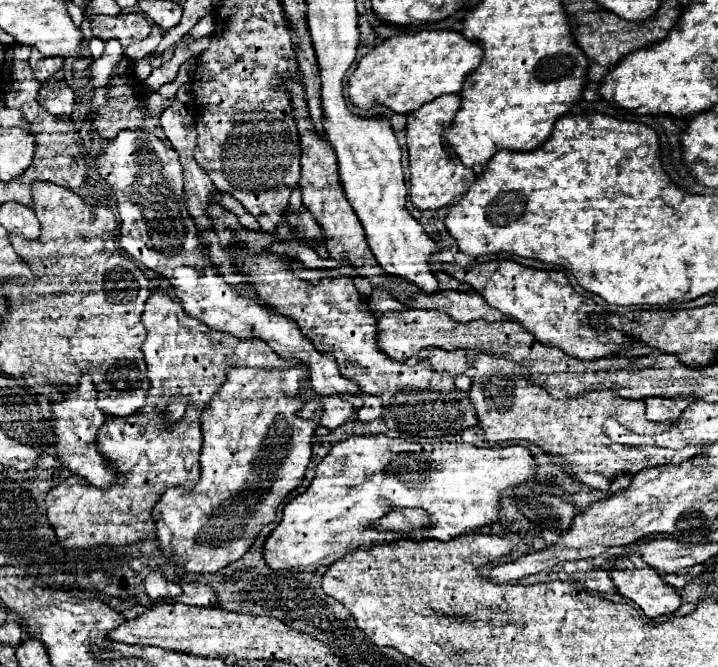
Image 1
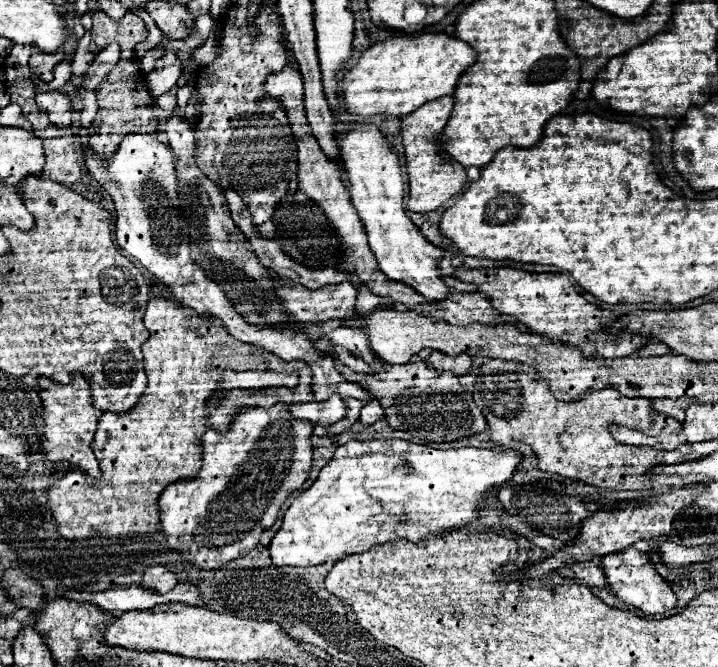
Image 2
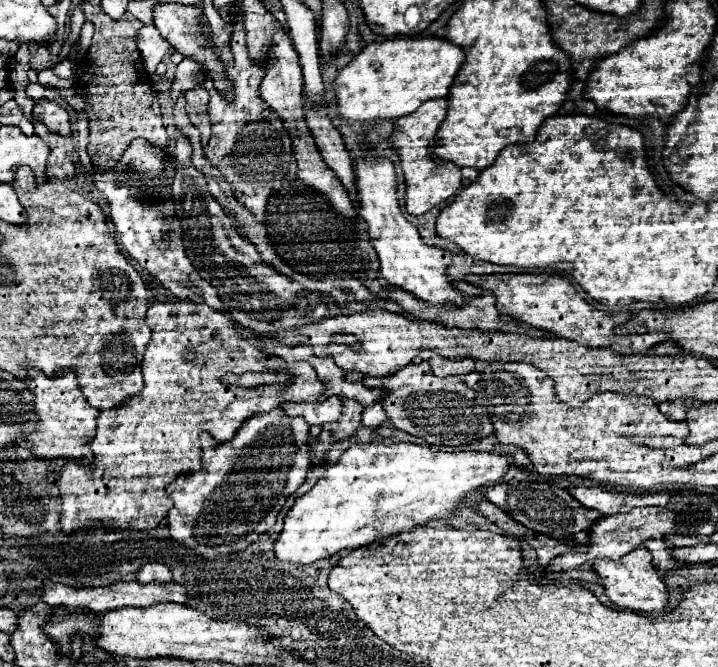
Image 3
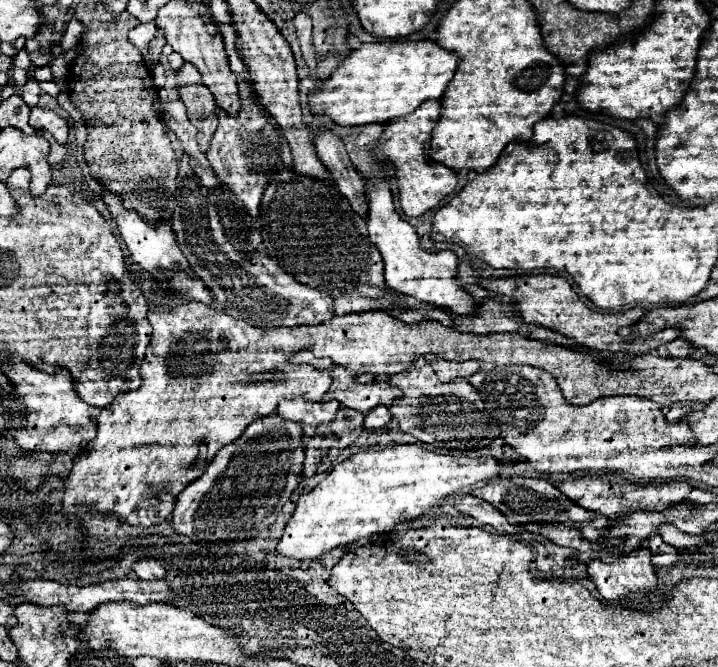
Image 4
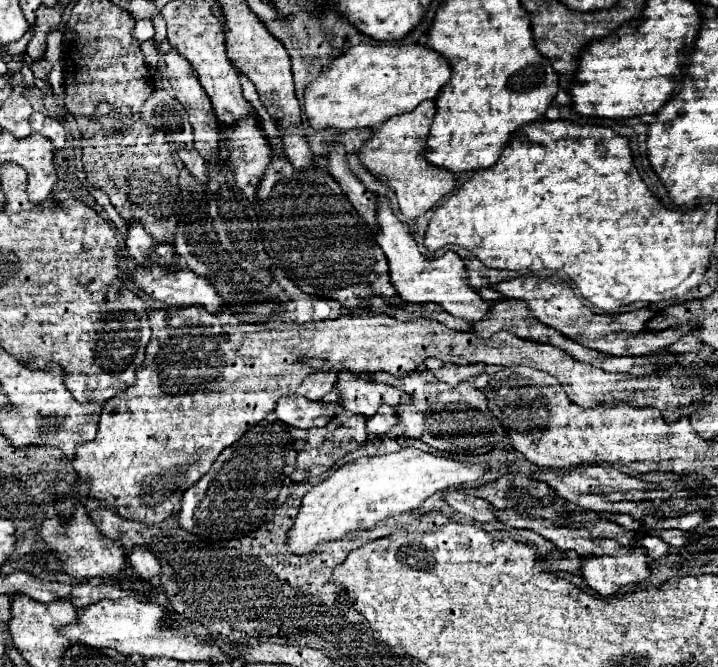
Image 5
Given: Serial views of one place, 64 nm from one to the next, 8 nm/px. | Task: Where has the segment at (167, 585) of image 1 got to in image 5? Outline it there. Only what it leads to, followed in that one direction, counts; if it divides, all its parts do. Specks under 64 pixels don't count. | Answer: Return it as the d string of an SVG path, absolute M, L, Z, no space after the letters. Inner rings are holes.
M134 546L130 552L130 564L140 578L156 584L156 580L160 576L160 562L156 560L156 556L150 550L146 550L142 546Z

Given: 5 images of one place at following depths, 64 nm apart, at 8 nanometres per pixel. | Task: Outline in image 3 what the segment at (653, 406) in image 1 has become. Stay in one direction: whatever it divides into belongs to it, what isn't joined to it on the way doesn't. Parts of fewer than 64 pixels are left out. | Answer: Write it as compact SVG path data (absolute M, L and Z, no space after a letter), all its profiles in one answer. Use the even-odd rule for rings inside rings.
M662 402L658 408L672 420L684 420L684 416L686 416L686 408L678 402Z

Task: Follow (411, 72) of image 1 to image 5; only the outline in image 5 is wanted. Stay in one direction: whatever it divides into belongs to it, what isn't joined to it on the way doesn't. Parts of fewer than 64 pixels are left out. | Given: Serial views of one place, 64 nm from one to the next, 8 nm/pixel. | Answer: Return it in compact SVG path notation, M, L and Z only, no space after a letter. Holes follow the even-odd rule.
M360 44L348 48L334 58L306 88L304 88L304 112L308 124L314 130L352 130L352 128L378 128L382 122L396 114L410 112L424 100L434 100L440 88L450 78L448 60L420 44Z

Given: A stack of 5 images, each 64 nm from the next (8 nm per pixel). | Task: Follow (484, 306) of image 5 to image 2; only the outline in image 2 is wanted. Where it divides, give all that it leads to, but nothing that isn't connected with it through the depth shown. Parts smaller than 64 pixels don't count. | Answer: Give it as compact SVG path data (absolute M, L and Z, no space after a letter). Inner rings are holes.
M358 124L356 130L338 134L338 146L352 204L364 224L370 250L374 252L380 270L390 280L414 288L430 302L444 300L450 294L438 274L438 262L444 258L444 250L430 244L404 212L404 182L396 152L392 152L382 132L372 124Z

